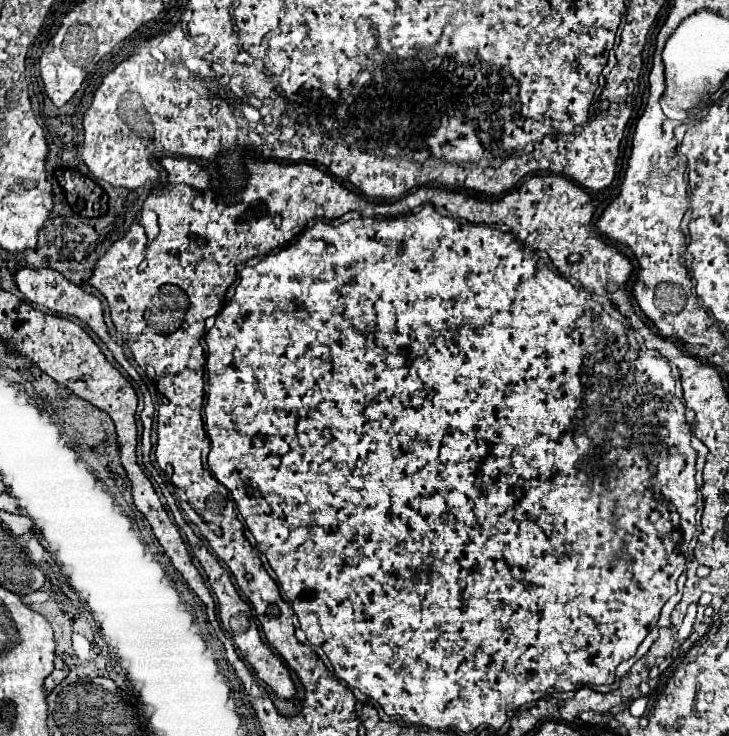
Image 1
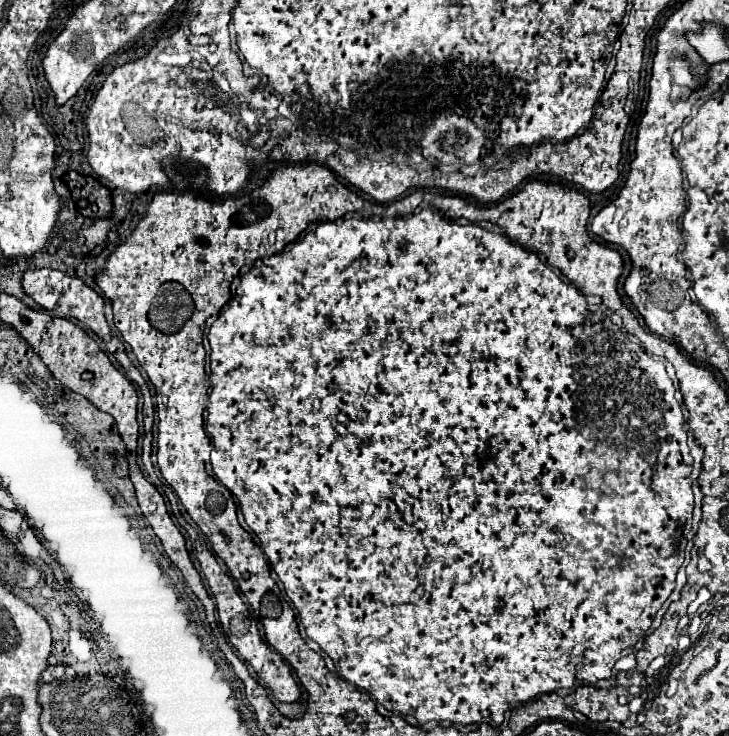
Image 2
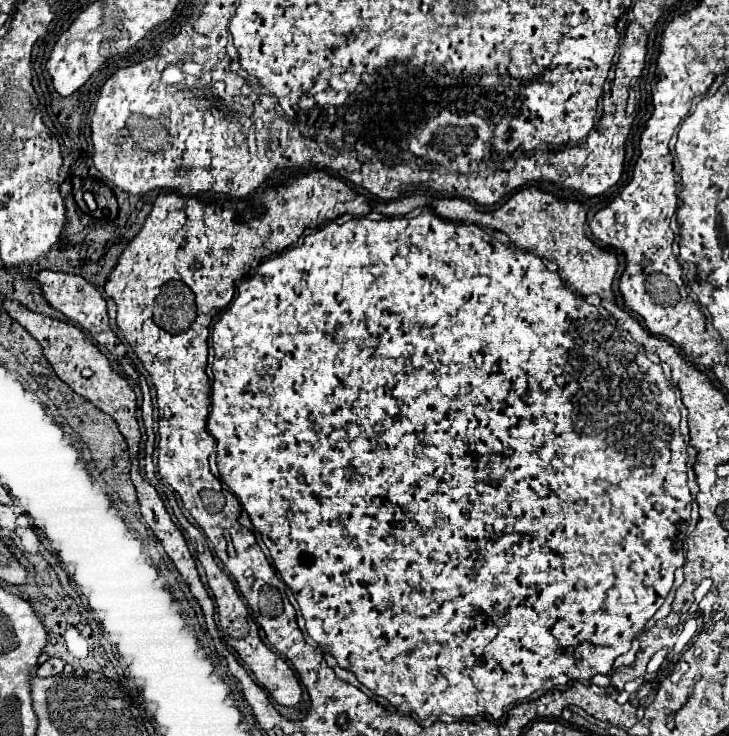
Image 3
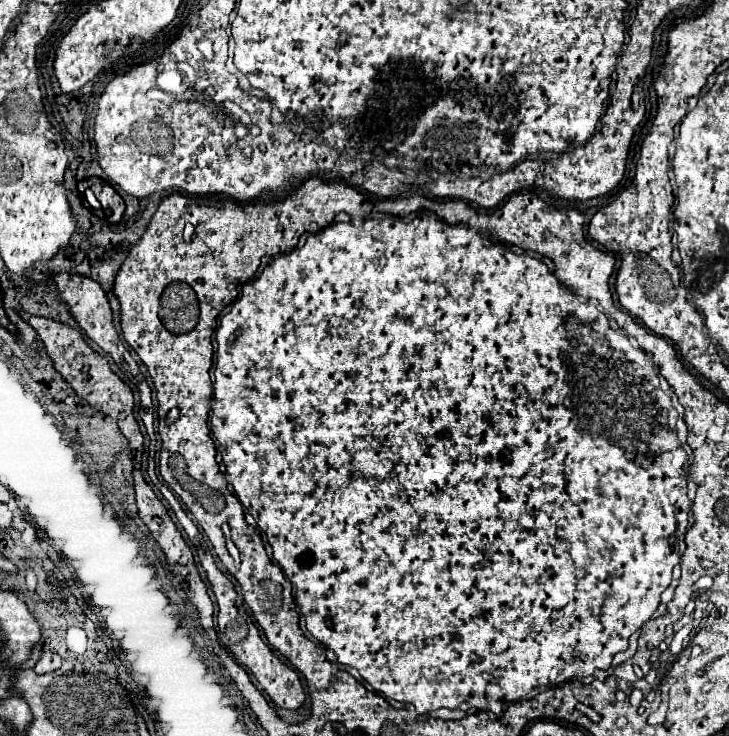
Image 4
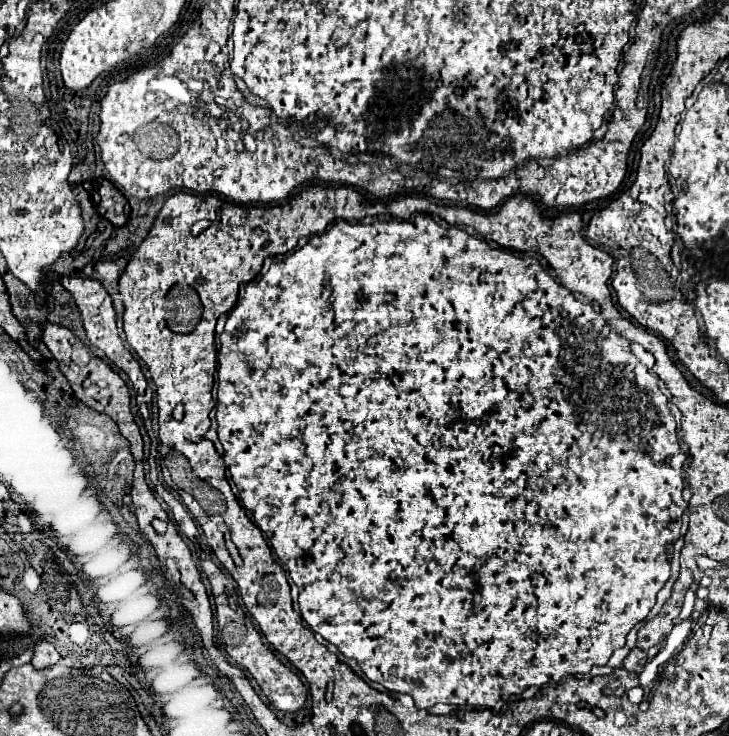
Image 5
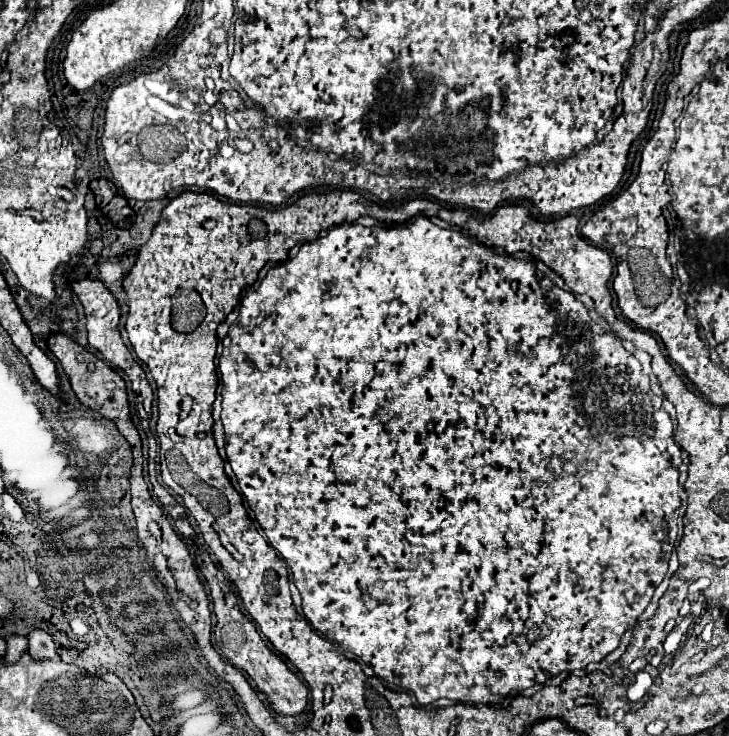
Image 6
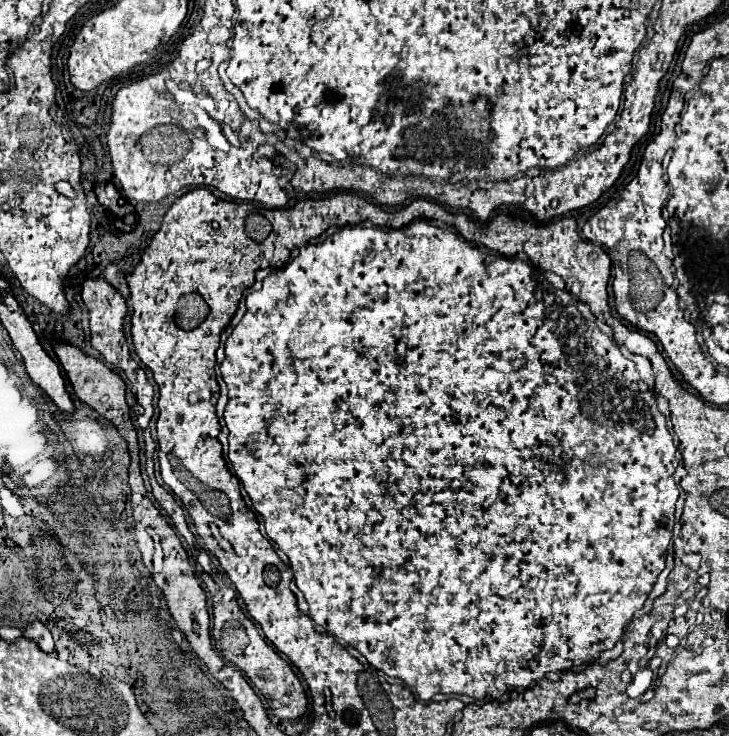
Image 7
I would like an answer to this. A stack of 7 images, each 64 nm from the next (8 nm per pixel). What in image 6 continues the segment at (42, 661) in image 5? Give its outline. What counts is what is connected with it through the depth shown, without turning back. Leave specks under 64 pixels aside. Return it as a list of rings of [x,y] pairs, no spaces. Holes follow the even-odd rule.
[[[32,630],[28,636],[30,656],[34,660],[50,660],[56,658],[56,644],[44,630]]]

